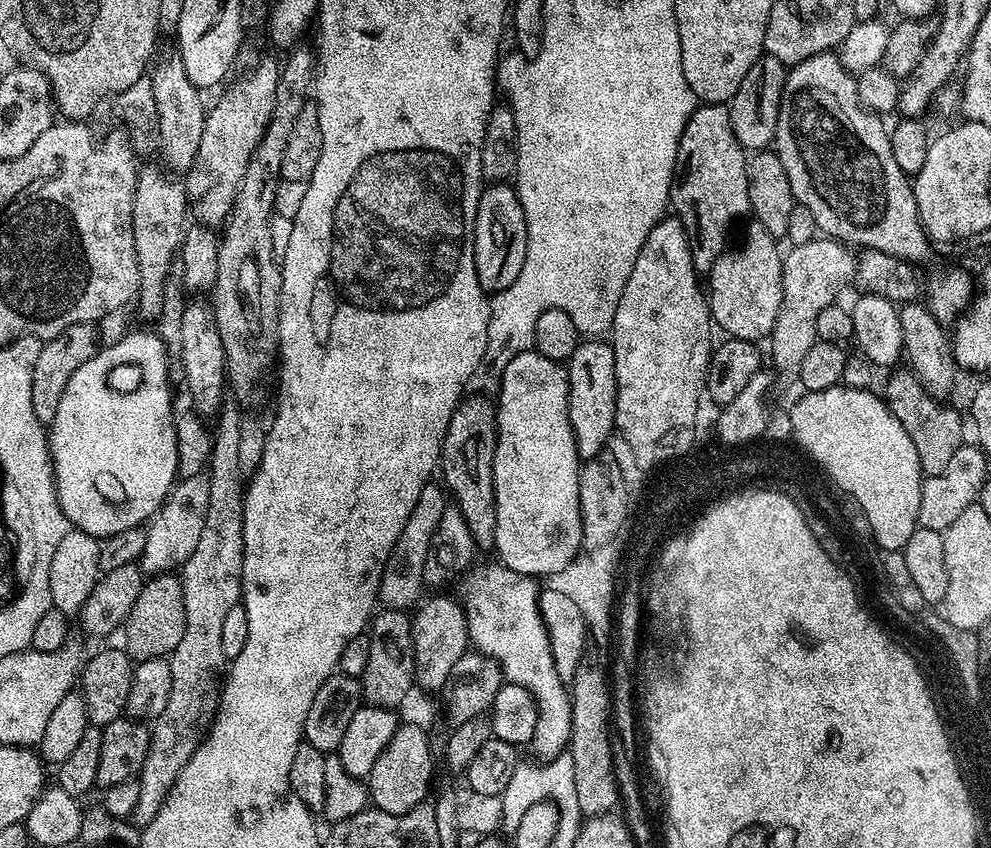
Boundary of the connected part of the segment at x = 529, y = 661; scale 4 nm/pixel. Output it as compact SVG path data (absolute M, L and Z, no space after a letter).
M499 562L479 564L477 563L475 567L464 573L462 577L464 593L458 596L459 603L464 610L464 620L468 623L468 638L471 647L482 654L493 656L500 663L500 669L507 683L517 684L530 690L530 694L536 700L536 713L538 714L530 751L536 755L533 757L541 761L553 760L569 747L571 698L566 682L558 674L558 670L554 670L554 654L550 650L550 638L540 613L541 589L536 588L537 581L533 577L518 574L507 568L505 564Z

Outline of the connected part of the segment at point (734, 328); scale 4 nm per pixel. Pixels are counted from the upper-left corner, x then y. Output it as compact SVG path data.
M749 223L741 248L725 250L716 259L711 272L706 276L708 309L712 311L712 322L724 331L725 337L733 340L751 340L771 337L772 327L782 306L782 274L784 256L777 237L768 233L761 224Z

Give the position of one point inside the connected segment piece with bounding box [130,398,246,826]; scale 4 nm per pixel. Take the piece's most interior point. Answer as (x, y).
(210, 582)

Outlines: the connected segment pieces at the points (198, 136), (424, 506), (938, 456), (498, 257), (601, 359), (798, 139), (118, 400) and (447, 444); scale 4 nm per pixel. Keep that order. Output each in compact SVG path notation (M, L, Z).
M172 50L165 56L157 55L150 68L150 79L154 86L154 103L158 106L158 130L160 142L158 153L165 160L173 173L187 173L194 162L198 146L201 145L206 104L200 101L201 89L190 82L186 75L186 66L182 66L182 58L179 51Z
M429 482L422 490L422 494L418 494L418 502L414 502L414 510L410 518L406 518L406 526L402 526L402 534L398 534L398 542L394 542L394 550L390 550L390 558L386 558L384 563L378 597L381 605L412 610L421 603L426 592L424 582L426 554L430 550L430 538L434 538L434 530L438 530L438 522L442 522L442 514L446 507L444 496L446 500L445 489L436 482Z
M893 371L888 381L884 384L882 399L888 408L902 422L902 430L910 434L910 442L914 442L914 450L918 450L918 462L920 470L924 476L942 474L954 458L954 450L958 450L960 445L965 443L964 424L960 421L960 416L952 408L947 408L947 403L936 400L922 386L922 382L912 371Z
M508 182L489 183L480 193L474 226L474 266L484 292L504 292L512 285L518 270L522 270L522 262L526 262L527 245L526 214L522 214L515 187Z
M584 338L566 361L568 369L568 413L581 461L594 460L614 436L616 426L616 375L614 350L604 338Z
M835 51L823 52L817 56L806 58L800 64L791 65L787 69L784 78L784 93L780 99L780 109L778 110L778 126L776 127L776 139L774 141L774 151L778 158L782 158L782 166L786 169L786 178L790 178L790 190L794 194L797 204L807 206L810 214L814 214L814 222L817 229L825 237L841 242L847 242L849 245L857 246L867 250L882 250L899 260L909 262L921 262L928 256L928 247L930 241L928 233L924 231L920 215L918 214L918 202L912 193L912 180L910 176L903 172L900 166L894 162L893 151L891 150L891 138L889 129L885 126L877 113L867 109L860 103L858 98L858 86L856 85L856 76L847 72L841 62L839 55Z
M155 331L132 332L129 336L114 341L109 348L101 347L96 356L90 358L90 362L74 370L74 378L66 382L62 402L58 402L58 414L54 414L54 422L47 429L46 435L48 453L52 455L52 474L56 478L58 502L62 506L62 514L66 514L69 525L73 529L80 529L97 538L109 538L121 534L124 530L147 525L167 500L168 493L172 491L172 485L178 479L178 442L176 441L174 407L172 408L172 392L168 389L168 361L170 361L170 355Z
M472 396L461 399L450 418L450 426L446 430L440 446L440 464L444 468L442 484L454 499L454 506L462 510L462 518L466 518L466 526L470 526L470 534L474 538L477 549L495 549L496 546L496 491L494 490L494 450L496 449L496 406L491 399L484 396Z

